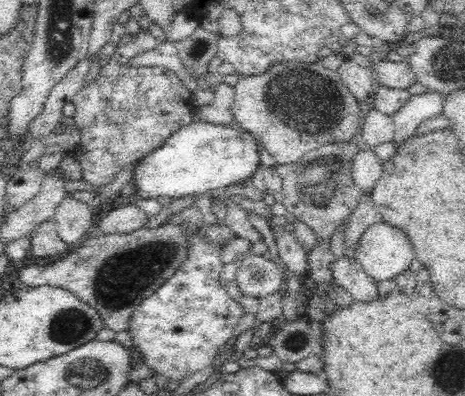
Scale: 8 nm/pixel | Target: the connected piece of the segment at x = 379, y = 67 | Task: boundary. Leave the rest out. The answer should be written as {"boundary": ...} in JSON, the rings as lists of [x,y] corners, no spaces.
{"boundary":[[[386,59],[373,63],[374,82],[392,88],[407,89],[417,82],[417,75],[406,62],[394,62]]]}

